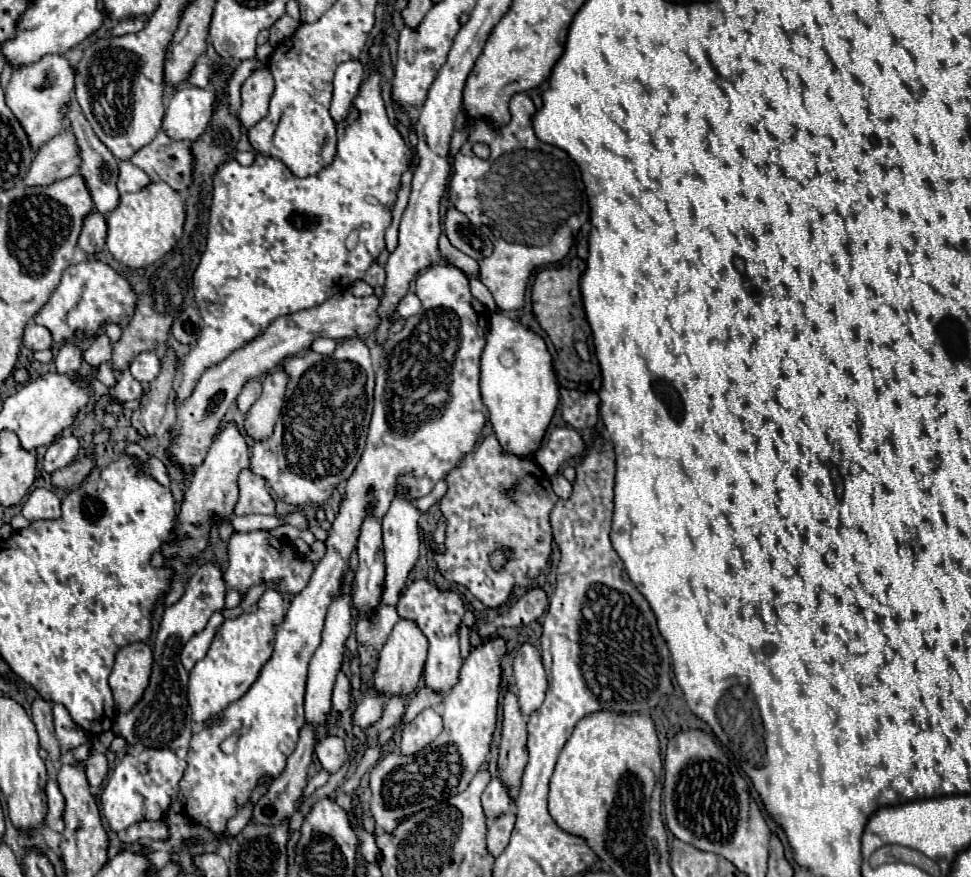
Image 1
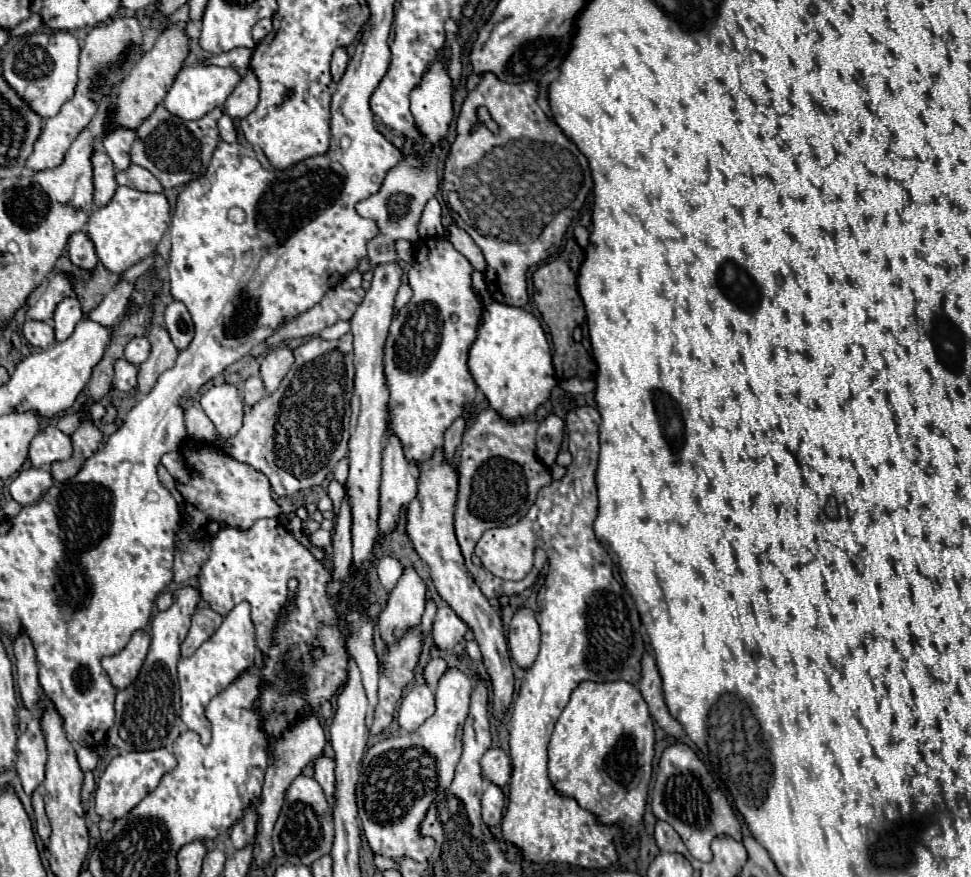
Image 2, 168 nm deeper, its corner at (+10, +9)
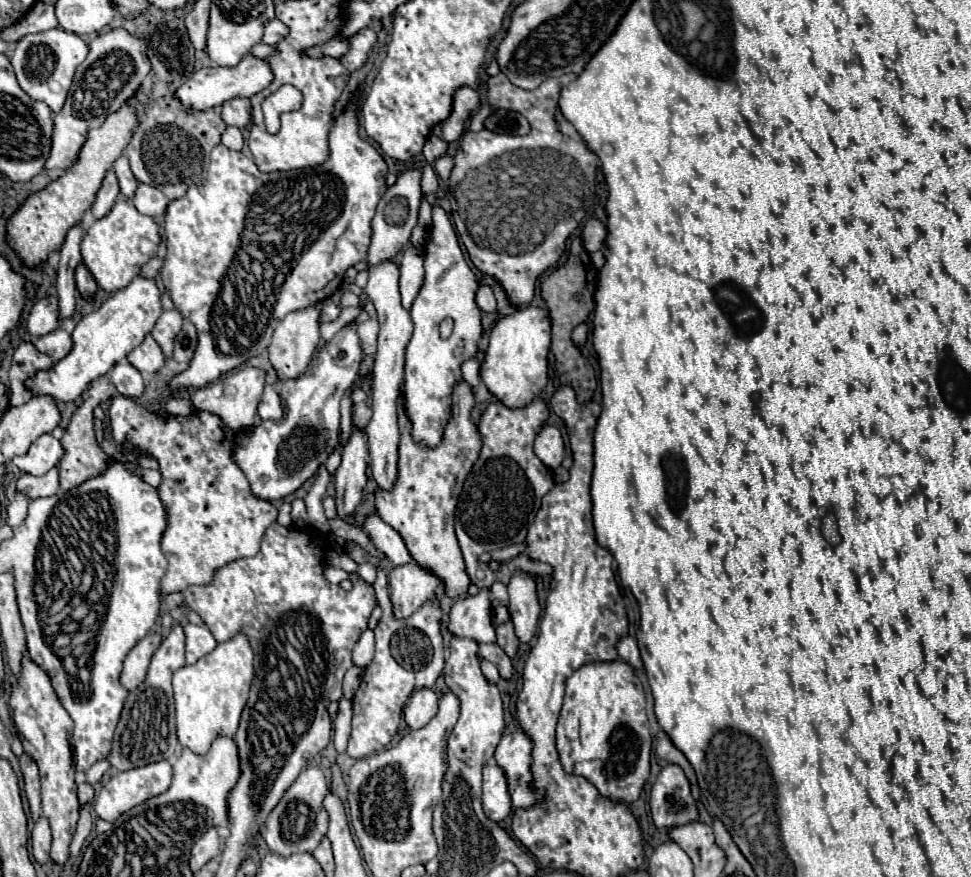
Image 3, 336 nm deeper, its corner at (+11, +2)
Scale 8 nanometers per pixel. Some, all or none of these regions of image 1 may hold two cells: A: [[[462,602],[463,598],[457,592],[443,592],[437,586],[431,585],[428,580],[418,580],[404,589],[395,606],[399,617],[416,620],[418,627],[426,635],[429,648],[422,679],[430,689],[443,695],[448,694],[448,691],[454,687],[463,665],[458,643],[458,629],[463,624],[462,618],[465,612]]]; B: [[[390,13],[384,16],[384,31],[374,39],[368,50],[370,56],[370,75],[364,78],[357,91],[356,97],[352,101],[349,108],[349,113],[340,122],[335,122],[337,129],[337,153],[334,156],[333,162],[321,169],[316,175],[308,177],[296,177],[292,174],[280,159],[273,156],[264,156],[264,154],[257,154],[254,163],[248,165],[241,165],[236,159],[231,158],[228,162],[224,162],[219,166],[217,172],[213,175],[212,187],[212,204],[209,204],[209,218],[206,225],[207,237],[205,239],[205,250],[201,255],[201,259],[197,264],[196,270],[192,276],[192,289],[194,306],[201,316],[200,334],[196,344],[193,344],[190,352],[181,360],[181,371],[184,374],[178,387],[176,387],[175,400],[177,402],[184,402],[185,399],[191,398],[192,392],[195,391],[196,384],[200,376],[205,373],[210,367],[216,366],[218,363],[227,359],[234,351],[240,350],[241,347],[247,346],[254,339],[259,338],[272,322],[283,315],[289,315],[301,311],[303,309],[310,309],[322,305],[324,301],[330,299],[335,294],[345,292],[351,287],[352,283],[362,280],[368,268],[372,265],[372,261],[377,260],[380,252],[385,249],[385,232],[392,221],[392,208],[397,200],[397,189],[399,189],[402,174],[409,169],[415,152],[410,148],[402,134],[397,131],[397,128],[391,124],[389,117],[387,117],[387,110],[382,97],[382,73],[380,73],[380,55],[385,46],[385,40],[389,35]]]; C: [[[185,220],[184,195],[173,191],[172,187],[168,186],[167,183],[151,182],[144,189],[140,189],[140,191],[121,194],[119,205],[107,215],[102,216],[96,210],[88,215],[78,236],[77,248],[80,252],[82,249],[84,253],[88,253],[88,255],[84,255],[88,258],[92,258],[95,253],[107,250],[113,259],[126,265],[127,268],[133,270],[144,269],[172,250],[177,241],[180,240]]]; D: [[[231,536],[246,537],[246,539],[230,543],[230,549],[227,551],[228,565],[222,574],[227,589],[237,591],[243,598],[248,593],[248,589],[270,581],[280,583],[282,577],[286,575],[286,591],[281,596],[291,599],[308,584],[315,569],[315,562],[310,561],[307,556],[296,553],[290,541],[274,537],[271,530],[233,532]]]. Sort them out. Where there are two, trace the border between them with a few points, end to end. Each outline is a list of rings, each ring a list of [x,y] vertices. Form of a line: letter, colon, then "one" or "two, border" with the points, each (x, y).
A: one
B: one
C: two, border (105, 216), (106, 233), (105, 249)
D: one

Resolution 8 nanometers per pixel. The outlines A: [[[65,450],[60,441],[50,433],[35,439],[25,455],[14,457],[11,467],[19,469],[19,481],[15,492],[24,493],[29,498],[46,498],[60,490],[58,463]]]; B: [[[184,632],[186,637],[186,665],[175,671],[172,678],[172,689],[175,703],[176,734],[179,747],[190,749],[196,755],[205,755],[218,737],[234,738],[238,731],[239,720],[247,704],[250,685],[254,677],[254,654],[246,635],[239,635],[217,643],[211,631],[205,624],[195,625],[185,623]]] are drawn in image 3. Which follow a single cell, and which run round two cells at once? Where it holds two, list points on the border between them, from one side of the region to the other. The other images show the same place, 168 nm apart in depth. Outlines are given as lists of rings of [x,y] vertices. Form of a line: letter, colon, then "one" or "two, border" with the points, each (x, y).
A: two, border (57, 466), (51, 467), (42, 475), (20, 473)
B: two, border (218, 643), (205, 656), (195, 662), (186, 664)

